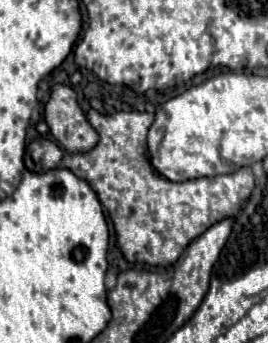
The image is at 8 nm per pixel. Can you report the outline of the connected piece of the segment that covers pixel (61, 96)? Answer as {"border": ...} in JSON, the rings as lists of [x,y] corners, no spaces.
{"border":[[[56,85],[52,89],[50,101],[46,103],[46,123],[68,153],[86,153],[98,143],[98,133],[80,109],[76,93],[66,85]]]}

